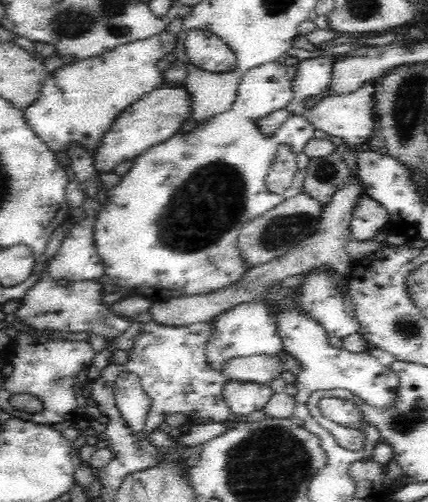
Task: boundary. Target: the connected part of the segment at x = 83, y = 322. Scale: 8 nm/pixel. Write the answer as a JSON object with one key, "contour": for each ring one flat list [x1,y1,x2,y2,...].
{"contour":[[47,273,20,298,20,307,16,311,17,320,36,330,48,329,66,333,88,332,88,336,98,335,110,342,117,339,130,327,131,319,127,315,116,315,103,303,102,287,105,282,69,282,67,287,58,285]]}

